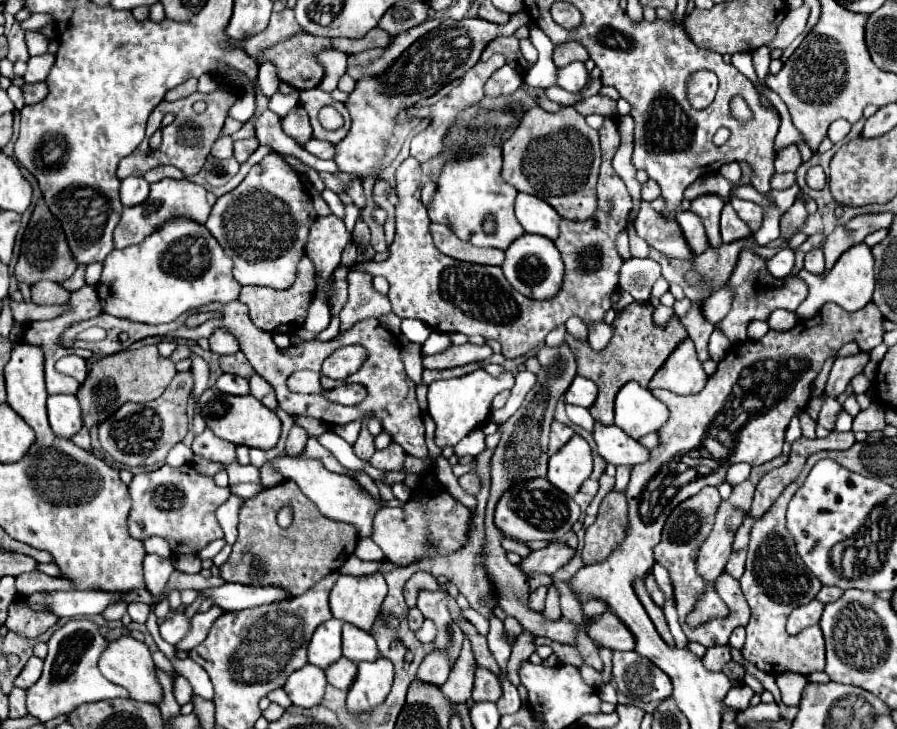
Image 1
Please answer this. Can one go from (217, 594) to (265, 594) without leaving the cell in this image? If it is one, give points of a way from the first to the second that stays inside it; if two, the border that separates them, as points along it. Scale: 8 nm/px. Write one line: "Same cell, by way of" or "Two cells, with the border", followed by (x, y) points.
Same cell, by way of (241, 597)

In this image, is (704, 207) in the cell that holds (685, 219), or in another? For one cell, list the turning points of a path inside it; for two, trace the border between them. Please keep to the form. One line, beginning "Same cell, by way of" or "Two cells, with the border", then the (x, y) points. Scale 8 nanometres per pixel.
Two cells, with the border (690, 210), (702, 218), (710, 247)

